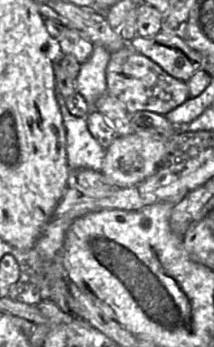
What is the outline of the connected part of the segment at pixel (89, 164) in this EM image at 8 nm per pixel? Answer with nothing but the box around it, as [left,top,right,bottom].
[56,89,106,173]

